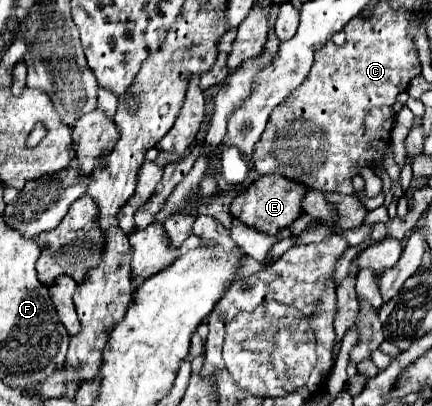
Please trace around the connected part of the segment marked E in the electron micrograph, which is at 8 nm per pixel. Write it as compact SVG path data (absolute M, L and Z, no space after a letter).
M275 172L269 176L257 178L243 194L239 194L231 202L231 214L239 222L245 222L247 226L253 226L253 228L267 232L267 234L275 234L277 230L291 226L299 216L305 214L303 206L301 206L305 194L307 194L307 188L303 184Z

